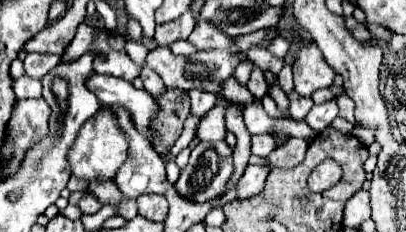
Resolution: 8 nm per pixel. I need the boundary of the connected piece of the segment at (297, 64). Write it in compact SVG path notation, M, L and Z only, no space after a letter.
M301 38L299 50L293 62L293 82L295 92L301 96L311 96L319 88L327 88L333 84L335 72L325 64L321 50L313 40Z

